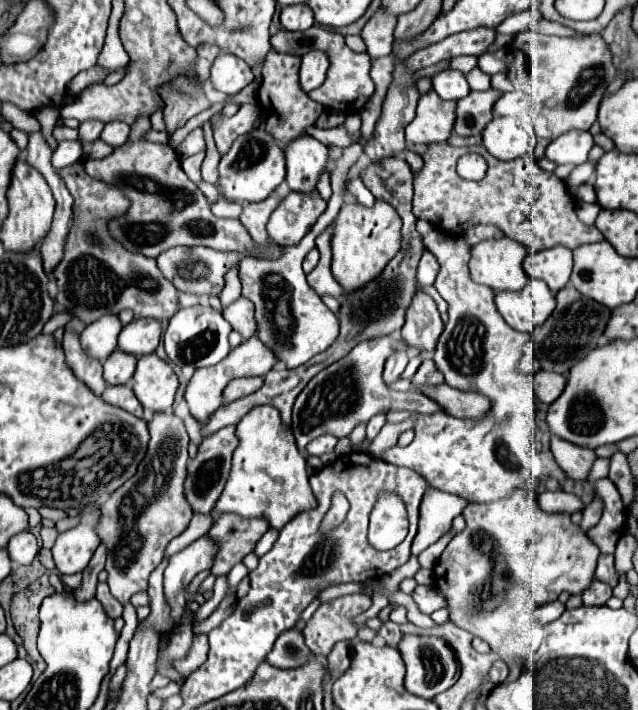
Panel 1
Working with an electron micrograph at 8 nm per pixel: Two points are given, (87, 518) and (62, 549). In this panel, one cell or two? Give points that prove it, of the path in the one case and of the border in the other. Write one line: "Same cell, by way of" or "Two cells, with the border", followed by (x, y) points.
Same cell, by way of (68, 540)

